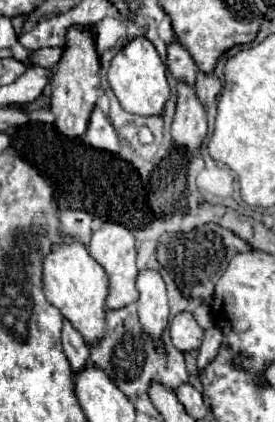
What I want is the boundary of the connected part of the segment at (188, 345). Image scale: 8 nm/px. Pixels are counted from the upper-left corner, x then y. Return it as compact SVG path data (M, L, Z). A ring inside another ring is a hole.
M182 311L170 323L170 337L180 351L192 351L202 345L204 329L196 323L192 313Z

